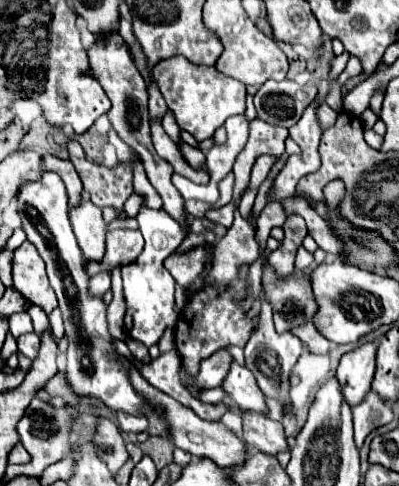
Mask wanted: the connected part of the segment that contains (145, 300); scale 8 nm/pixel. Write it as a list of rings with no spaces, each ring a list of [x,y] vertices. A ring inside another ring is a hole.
[[[143,207],[135,219],[137,219],[139,231],[145,237],[145,249],[133,263],[121,267],[121,277],[123,277],[123,293],[125,293],[125,301],[127,301],[125,323],[139,321],[139,325],[125,325],[125,329],[129,333],[129,337],[151,347],[151,345],[157,345],[157,341],[161,339],[165,329],[175,329],[175,325],[177,325],[179,313],[173,309],[175,307],[175,299],[173,299],[175,279],[173,279],[173,275],[169,275],[169,271],[165,271],[163,259],[181,245],[181,241],[185,239],[185,231],[163,209],[153,211],[153,209]]]

